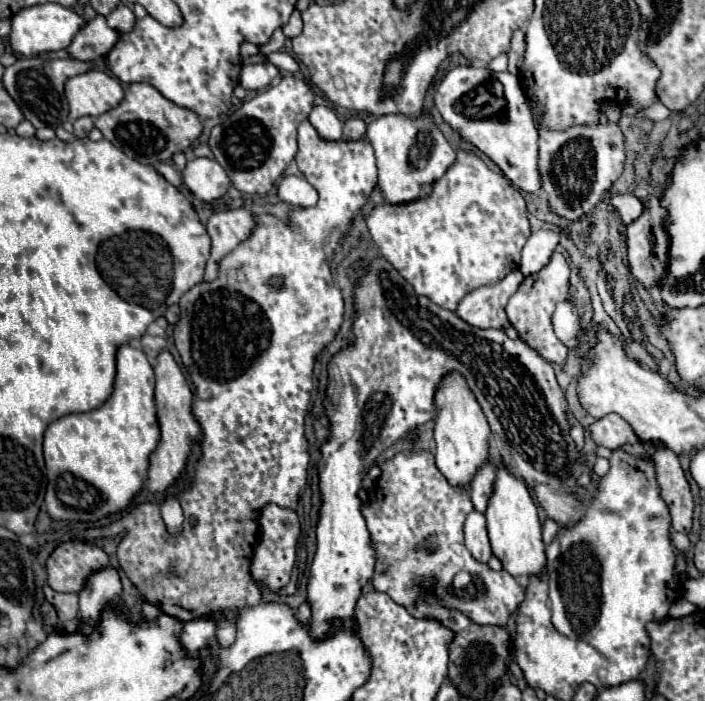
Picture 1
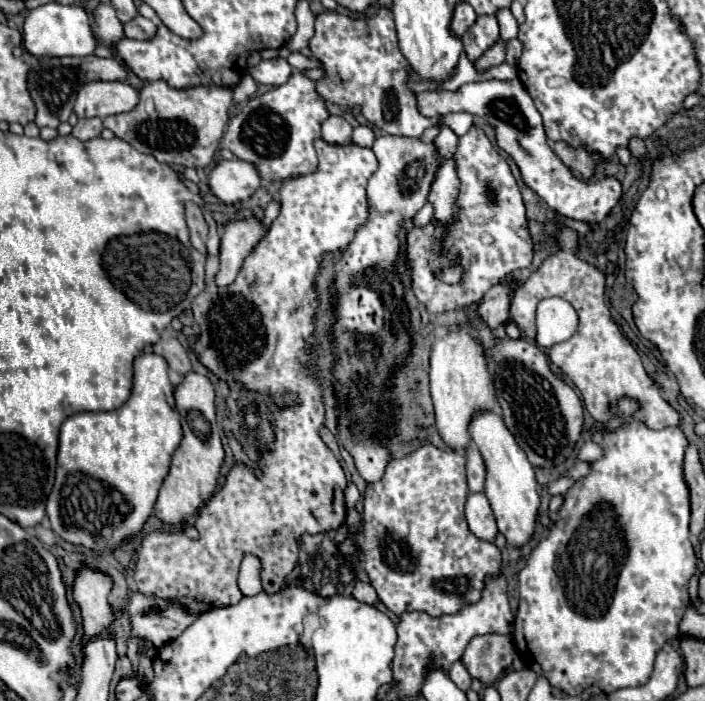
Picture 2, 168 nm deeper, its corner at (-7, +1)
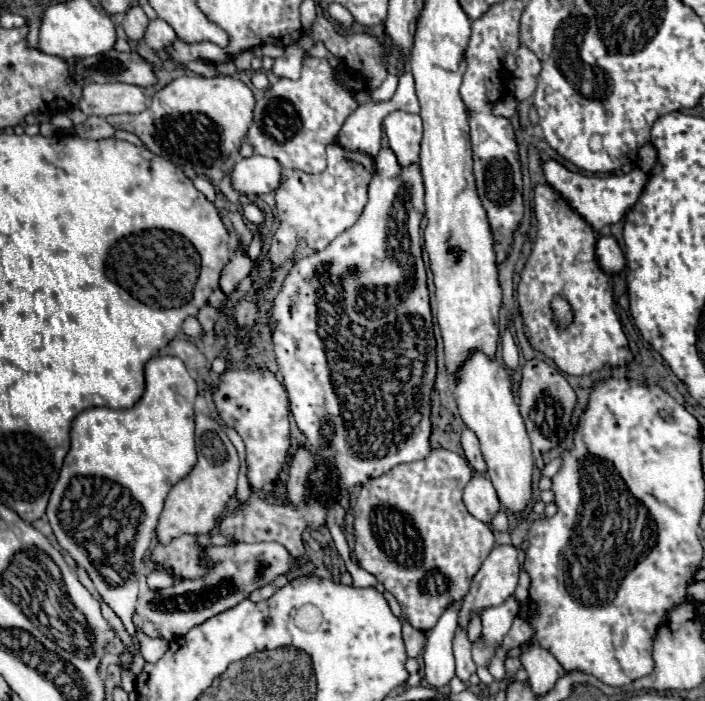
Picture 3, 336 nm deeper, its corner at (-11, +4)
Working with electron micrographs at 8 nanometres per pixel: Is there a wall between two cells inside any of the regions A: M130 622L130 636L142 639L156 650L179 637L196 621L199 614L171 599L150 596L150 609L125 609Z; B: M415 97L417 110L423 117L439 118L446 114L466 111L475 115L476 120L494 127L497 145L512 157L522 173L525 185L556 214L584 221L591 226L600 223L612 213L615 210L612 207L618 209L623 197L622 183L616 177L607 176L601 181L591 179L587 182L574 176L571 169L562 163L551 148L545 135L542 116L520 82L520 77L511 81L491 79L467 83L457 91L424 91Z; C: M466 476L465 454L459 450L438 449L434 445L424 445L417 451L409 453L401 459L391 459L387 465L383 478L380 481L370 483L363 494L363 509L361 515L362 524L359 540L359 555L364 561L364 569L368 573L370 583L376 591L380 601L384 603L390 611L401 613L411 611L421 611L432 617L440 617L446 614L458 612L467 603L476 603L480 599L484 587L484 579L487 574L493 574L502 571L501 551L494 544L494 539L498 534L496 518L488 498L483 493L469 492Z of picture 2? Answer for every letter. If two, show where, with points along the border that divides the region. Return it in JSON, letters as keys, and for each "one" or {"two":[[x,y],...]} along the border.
{"A":"one","B":"one","C":{"two":[[468,491],[463,504],[463,513],[467,527],[479,538],[493,542]]}}

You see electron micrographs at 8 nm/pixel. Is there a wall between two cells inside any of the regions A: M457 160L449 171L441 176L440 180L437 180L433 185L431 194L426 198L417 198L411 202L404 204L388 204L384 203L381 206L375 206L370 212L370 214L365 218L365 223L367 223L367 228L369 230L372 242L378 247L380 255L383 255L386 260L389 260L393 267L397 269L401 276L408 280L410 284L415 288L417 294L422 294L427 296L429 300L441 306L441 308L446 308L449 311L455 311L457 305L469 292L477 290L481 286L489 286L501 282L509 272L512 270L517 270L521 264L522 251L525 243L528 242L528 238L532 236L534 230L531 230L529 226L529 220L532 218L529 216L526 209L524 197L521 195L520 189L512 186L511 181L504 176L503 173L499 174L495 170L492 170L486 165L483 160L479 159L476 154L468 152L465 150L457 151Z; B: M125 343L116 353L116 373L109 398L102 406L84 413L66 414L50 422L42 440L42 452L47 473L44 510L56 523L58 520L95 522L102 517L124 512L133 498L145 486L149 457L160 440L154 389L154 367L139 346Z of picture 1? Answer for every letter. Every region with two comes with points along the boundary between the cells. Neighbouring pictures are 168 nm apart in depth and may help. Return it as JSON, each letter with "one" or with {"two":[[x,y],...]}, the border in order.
{"A":"one","B":"one"}

